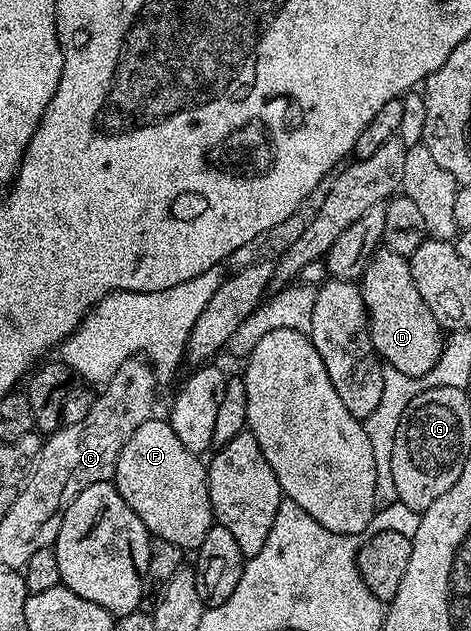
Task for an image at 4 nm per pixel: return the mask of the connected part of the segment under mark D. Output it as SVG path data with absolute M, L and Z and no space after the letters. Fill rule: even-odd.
M387 249L376 251L366 265L358 286L368 310L368 332L376 354L387 366L398 369L398 373L430 373L444 352L446 335L434 313L430 313L426 301L422 301L418 285L414 285L408 259Z

